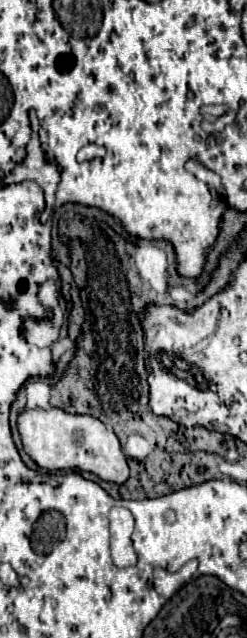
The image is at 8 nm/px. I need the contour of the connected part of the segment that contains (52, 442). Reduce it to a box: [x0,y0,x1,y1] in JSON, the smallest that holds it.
[18,409,130,483]

